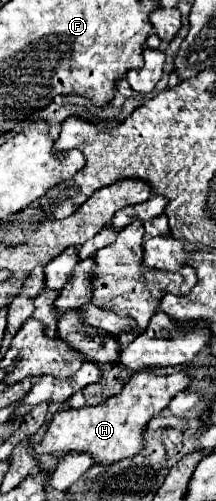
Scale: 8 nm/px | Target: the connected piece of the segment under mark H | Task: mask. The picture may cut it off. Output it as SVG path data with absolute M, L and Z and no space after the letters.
M137 371L125 383L119 395L107 399L95 407L81 409L61 409L49 421L45 437L33 447L35 453L43 455L65 455L65 453L89 453L95 465L111 465L121 459L137 455L143 447L143 431L153 415L159 415L169 399L175 393L185 391L189 385L189 375L185 371L177 371L173 375L155 375L153 371Z

